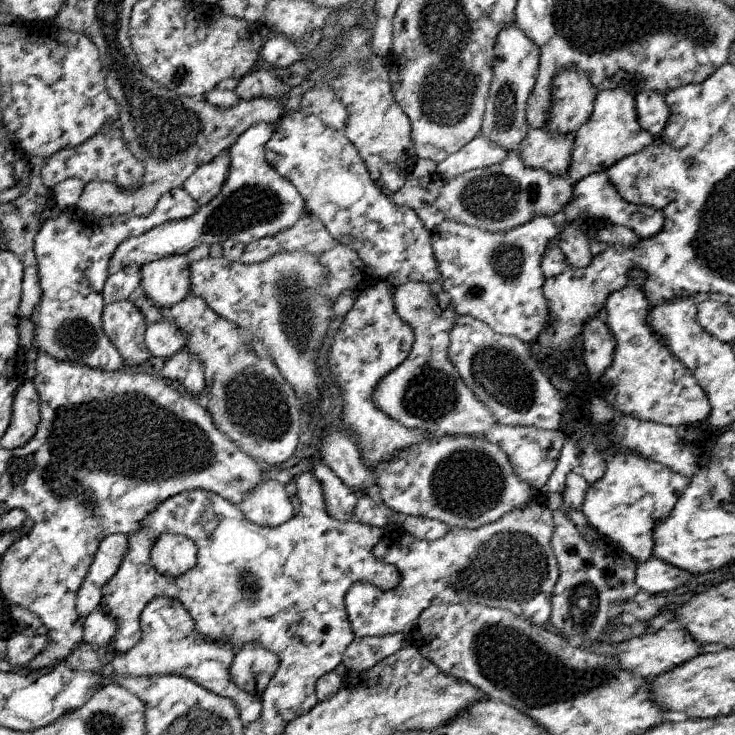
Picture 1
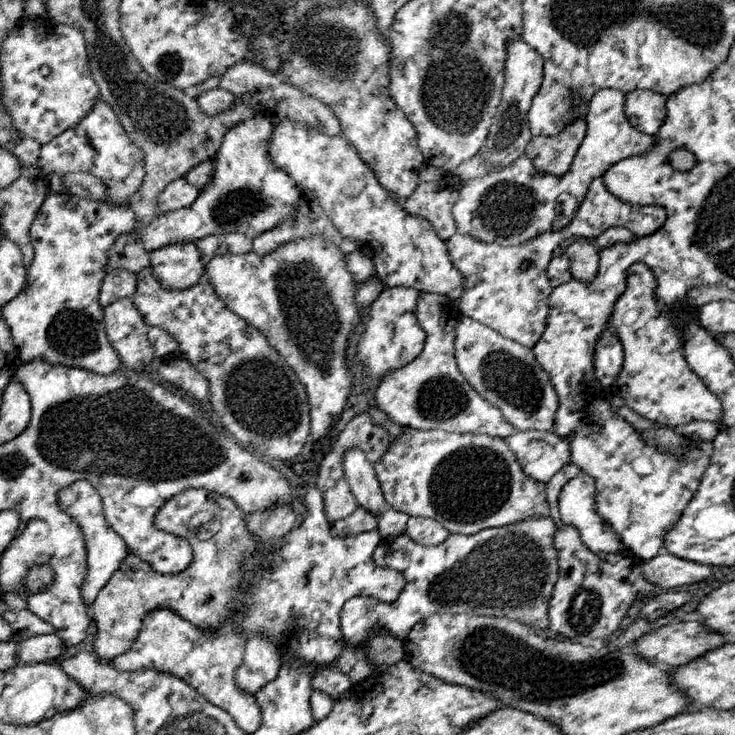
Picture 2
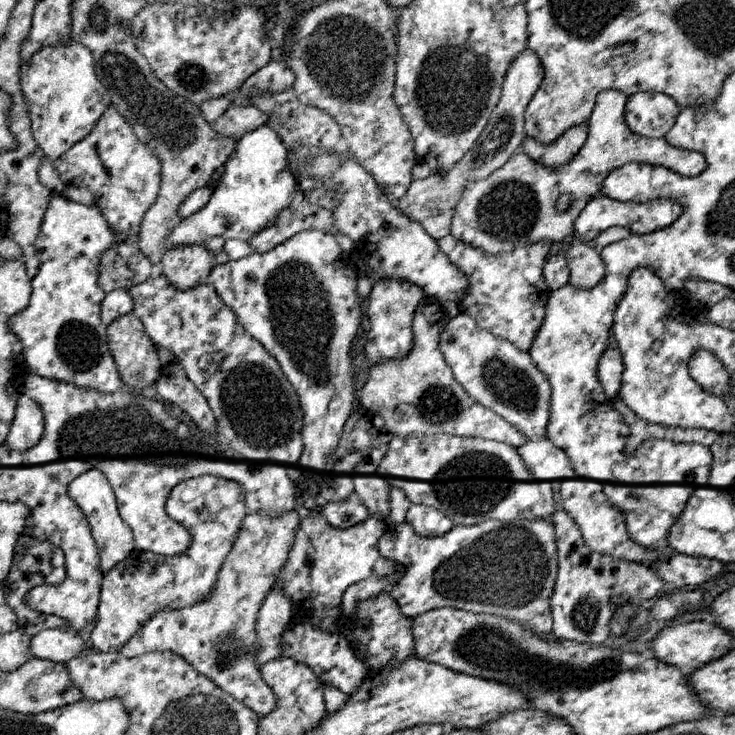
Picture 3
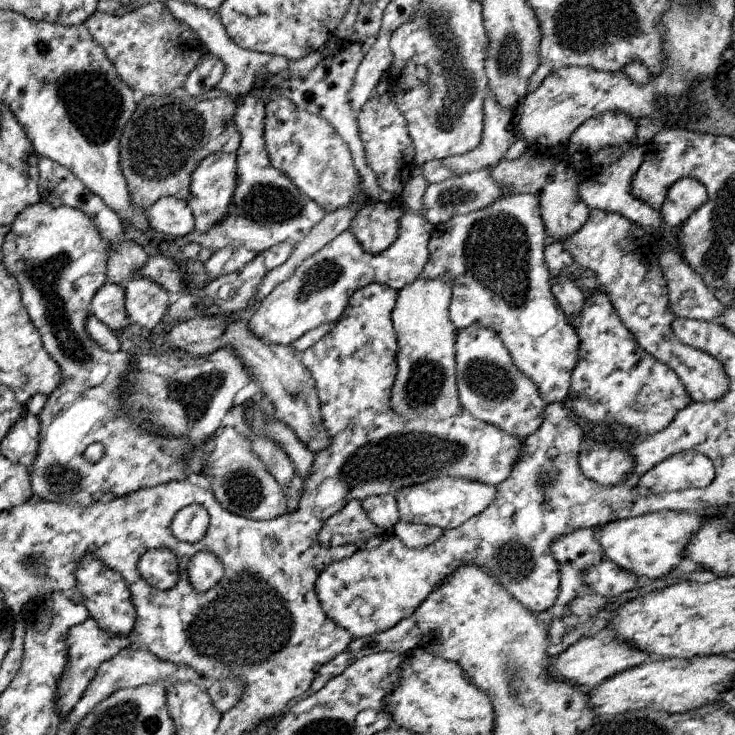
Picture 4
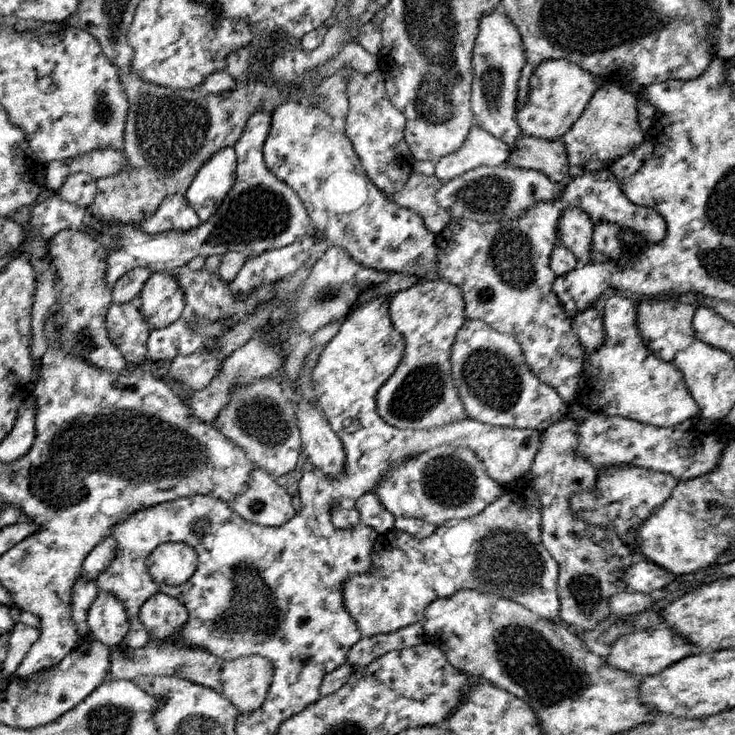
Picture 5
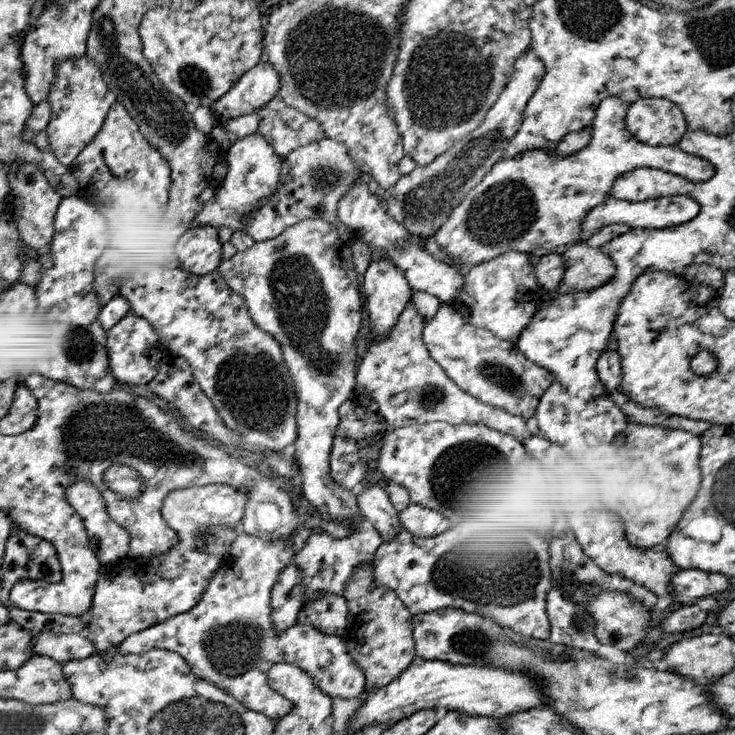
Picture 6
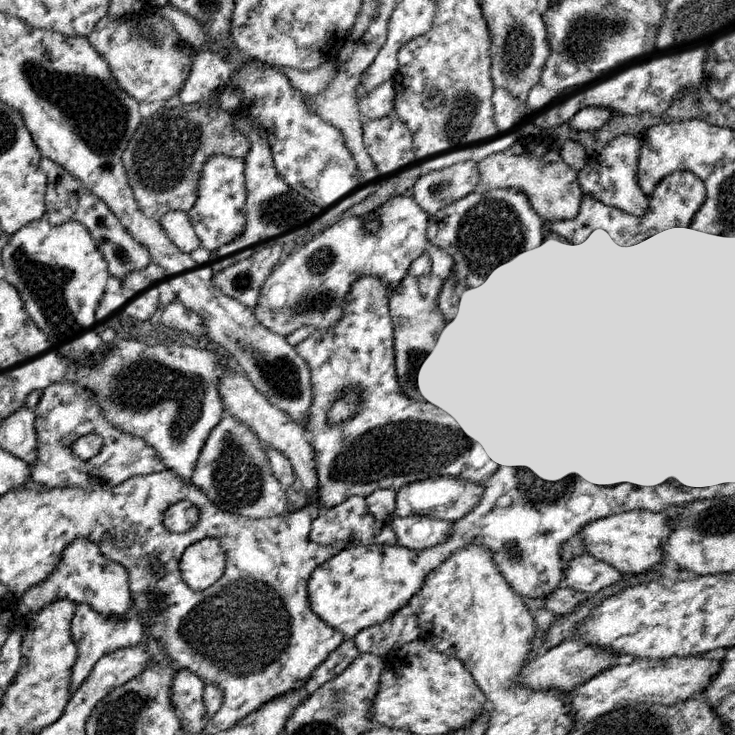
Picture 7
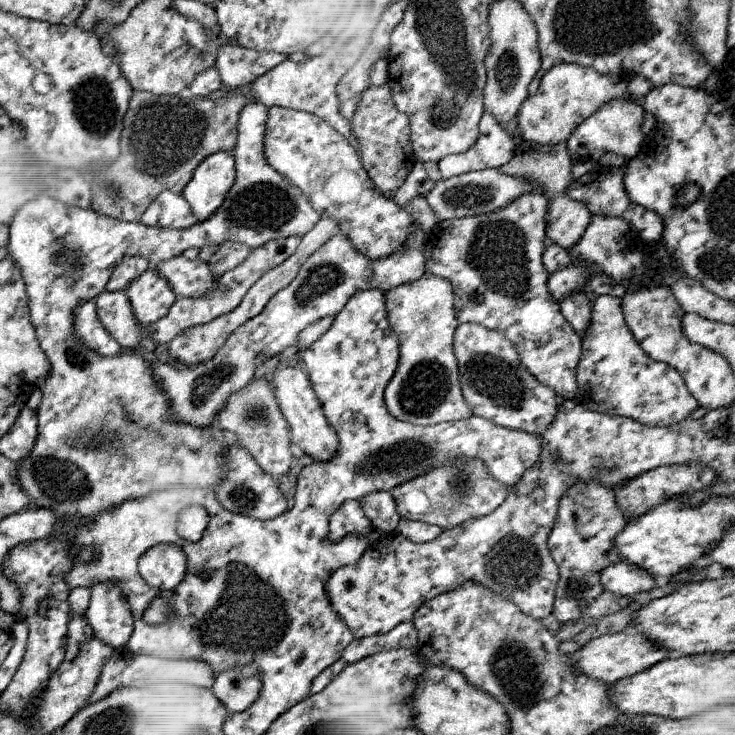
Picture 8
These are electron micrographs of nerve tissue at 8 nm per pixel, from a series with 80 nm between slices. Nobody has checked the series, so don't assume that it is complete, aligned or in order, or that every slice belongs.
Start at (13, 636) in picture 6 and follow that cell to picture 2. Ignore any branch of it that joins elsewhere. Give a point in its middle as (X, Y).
(1, 656)

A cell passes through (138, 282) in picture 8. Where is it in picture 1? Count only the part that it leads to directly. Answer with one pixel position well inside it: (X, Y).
(165, 282)

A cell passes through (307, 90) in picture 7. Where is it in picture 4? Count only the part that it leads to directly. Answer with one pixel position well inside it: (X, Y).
(242, 67)

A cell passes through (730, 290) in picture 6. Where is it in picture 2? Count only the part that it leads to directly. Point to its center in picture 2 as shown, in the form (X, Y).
(718, 319)

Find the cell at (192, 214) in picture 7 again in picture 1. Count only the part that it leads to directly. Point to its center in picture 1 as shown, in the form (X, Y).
(208, 180)

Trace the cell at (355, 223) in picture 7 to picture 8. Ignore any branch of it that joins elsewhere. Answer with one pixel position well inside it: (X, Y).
(329, 277)

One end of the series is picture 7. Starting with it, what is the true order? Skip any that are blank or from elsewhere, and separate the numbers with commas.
7, 4, 8, 5, 1, 2, 3, 6

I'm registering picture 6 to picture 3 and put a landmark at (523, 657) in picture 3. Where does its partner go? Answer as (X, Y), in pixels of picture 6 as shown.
(517, 654)

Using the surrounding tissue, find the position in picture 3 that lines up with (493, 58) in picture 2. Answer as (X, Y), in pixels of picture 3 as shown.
(488, 56)

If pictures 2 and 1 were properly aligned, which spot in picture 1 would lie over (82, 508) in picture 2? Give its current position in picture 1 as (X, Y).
(93, 508)

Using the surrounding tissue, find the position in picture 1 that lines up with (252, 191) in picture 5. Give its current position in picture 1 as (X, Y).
(252, 185)

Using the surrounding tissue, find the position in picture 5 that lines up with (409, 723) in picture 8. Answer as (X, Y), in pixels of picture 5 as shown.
(425, 720)

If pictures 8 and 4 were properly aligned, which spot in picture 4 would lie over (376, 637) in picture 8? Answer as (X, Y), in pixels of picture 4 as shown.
(376, 637)

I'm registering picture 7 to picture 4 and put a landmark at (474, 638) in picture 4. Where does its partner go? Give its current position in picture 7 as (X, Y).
(473, 636)

